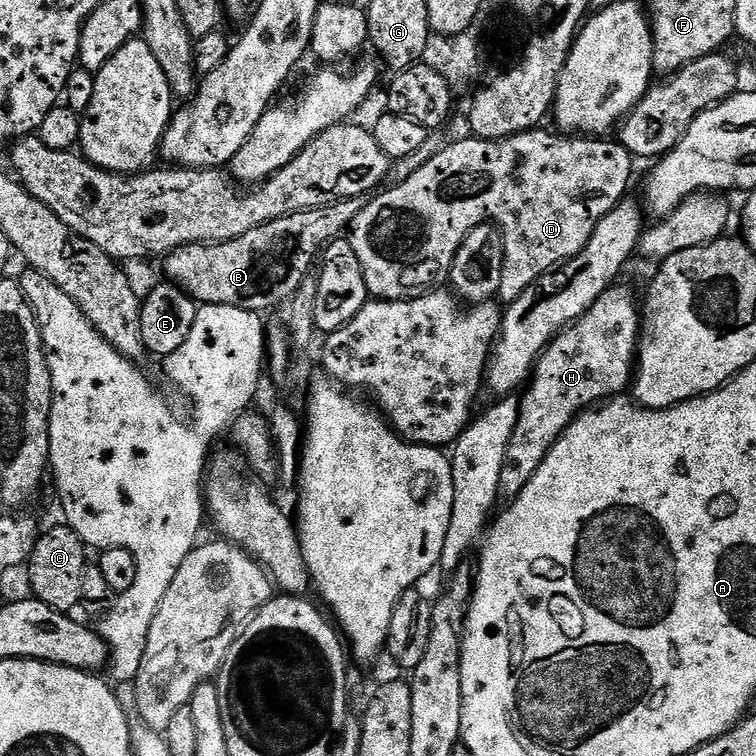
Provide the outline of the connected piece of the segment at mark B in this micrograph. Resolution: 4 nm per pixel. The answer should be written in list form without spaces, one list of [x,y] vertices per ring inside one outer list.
[[[355,196],[349,200],[339,200],[327,208],[315,208],[305,212],[295,212],[277,220],[266,222],[242,238],[221,240],[219,244],[187,244],[176,248],[163,257],[164,272],[169,281],[191,296],[197,305],[202,304],[236,304],[251,312],[267,313],[267,308],[275,304],[291,301],[292,295],[302,286],[302,282],[313,271],[312,263],[317,263],[322,249],[329,242],[337,239],[343,230],[351,229],[354,218],[363,210],[365,197]]]

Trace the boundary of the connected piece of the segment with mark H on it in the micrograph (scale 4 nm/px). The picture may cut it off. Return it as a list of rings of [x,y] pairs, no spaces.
[[[620,287],[606,289],[598,302],[594,302],[582,318],[559,332],[548,343],[548,349],[536,359],[530,383],[520,396],[517,426],[503,459],[500,496],[505,501],[515,500],[526,482],[534,478],[553,444],[581,412],[629,391],[638,359],[642,312],[631,290]]]

